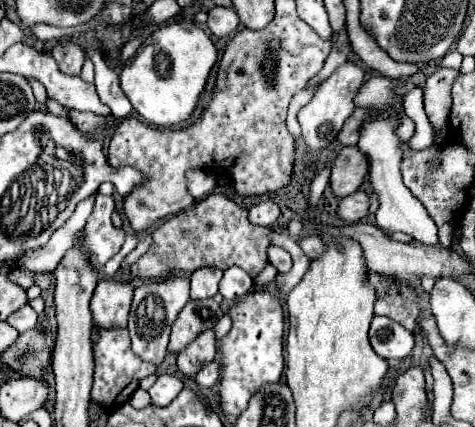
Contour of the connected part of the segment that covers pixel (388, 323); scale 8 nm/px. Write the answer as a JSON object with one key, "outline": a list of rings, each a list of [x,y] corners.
{"outline":[[[373,316],[369,340],[373,350],[385,360],[407,358],[413,350],[413,334],[387,316]]]}

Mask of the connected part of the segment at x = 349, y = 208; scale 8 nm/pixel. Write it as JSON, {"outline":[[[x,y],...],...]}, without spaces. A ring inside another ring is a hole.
{"outline":[[[357,190],[339,202],[339,218],[345,222],[357,222],[369,212],[369,196],[363,190]]]}

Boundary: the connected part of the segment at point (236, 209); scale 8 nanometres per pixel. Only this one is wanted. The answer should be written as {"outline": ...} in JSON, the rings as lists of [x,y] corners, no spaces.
{"outline":[[[211,193],[200,200],[189,211],[165,220],[153,230],[151,248],[131,266],[131,276],[141,280],[159,280],[169,276],[169,272],[195,272],[201,266],[241,266],[255,278],[267,264],[269,228],[255,226],[247,220],[247,210],[235,204],[229,196]]]}

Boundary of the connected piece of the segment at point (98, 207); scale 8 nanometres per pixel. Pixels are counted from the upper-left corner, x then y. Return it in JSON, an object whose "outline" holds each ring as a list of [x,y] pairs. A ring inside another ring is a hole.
{"outline":[[[95,194],[95,206],[93,212],[81,230],[83,234],[83,246],[87,254],[91,256],[93,268],[101,270],[101,266],[119,252],[123,240],[125,240],[125,230],[115,228],[111,222],[111,212],[115,208],[113,196],[103,196]]]}

